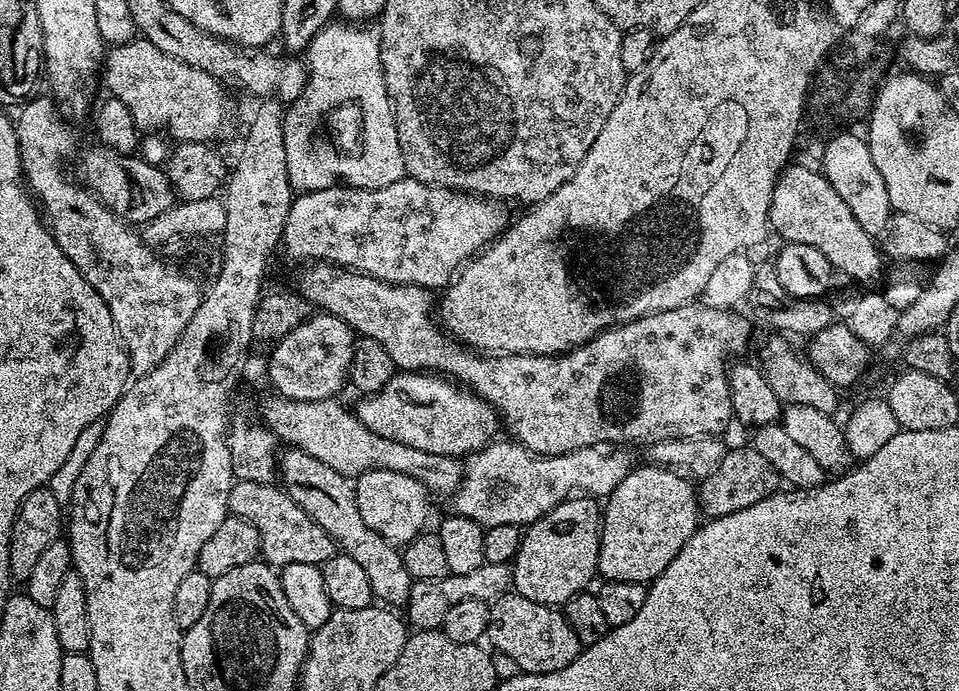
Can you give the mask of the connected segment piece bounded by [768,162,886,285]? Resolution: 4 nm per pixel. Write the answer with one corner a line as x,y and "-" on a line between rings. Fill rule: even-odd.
789,163
780,173
774,186
772,205
768,215
771,231
781,236
781,241
802,246
814,246
814,250
822,250
831,262
833,269
840,272
852,282
868,284
880,276
886,265
885,257
878,247
877,241
866,230
862,230
862,222
854,218
854,210
842,202
842,194
830,186
823,171
807,168
804,164

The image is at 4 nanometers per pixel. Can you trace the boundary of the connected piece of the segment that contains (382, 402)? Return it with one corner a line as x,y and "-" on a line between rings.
397,371
396,375
382,386
382,390
370,392
359,397
360,405
355,405
354,411
363,424
374,434
382,438
402,442
405,446
414,446
417,450
427,453
467,458
479,448
497,439
496,427
501,427
502,421
495,408
490,407
481,396
451,379
430,372

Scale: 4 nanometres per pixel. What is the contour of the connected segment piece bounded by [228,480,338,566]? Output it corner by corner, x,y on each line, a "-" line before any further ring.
236,480
230,490
228,510
258,530
260,556
273,566
294,562
323,566
330,557
337,555
338,549
330,534
326,534
326,530
322,530
322,526
318,526
318,522
314,522
314,518
310,518
310,514
306,514
306,510
275,483

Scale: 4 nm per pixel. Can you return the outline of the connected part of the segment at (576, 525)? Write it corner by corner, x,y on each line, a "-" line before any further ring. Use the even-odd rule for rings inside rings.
573,495
563,500
554,510
550,510
542,518
527,525
523,529
520,548
510,567
512,570
512,588
522,598
530,598
530,602
542,602
553,606
563,606
574,594
585,591
592,579
597,579
598,550
600,549
600,522
602,508
595,499

